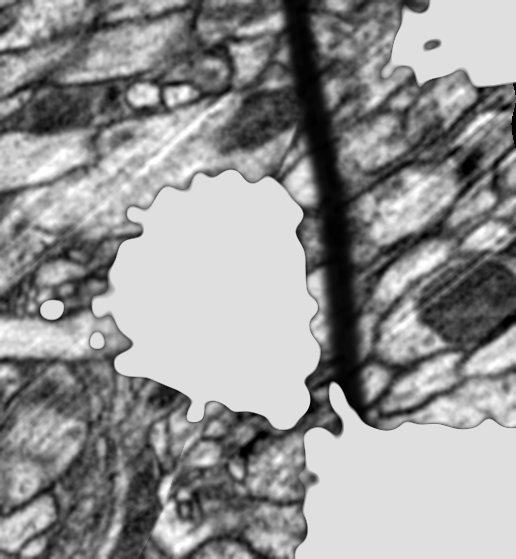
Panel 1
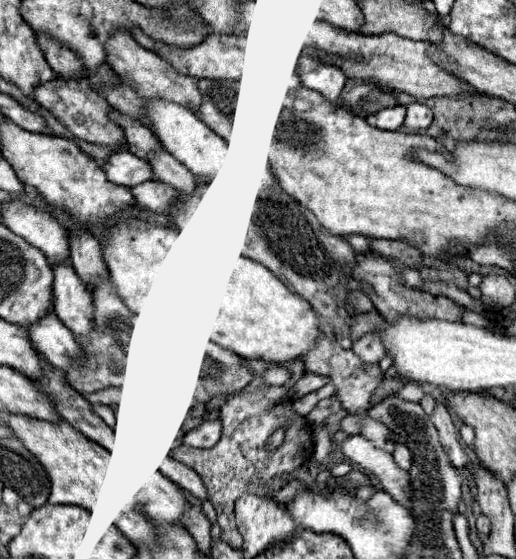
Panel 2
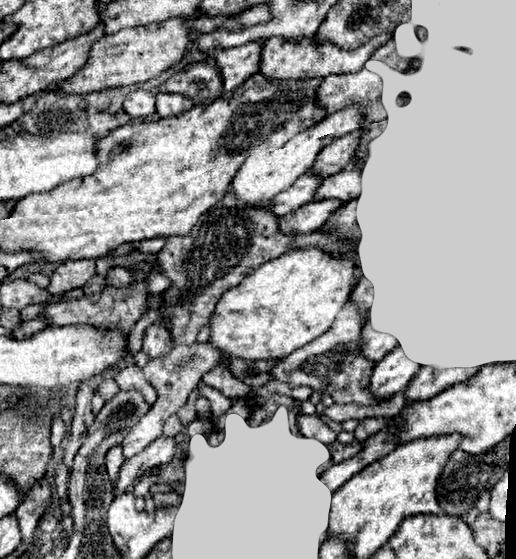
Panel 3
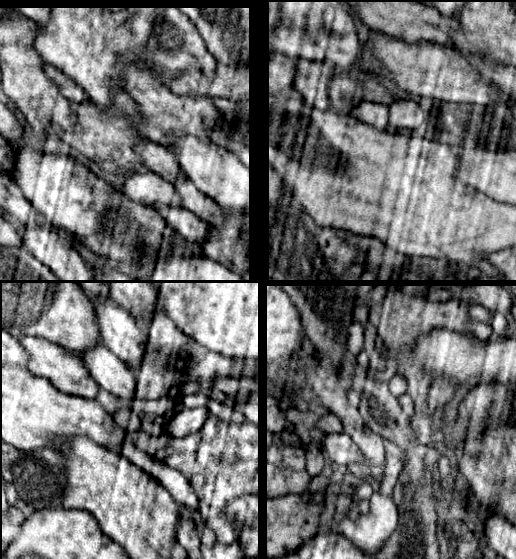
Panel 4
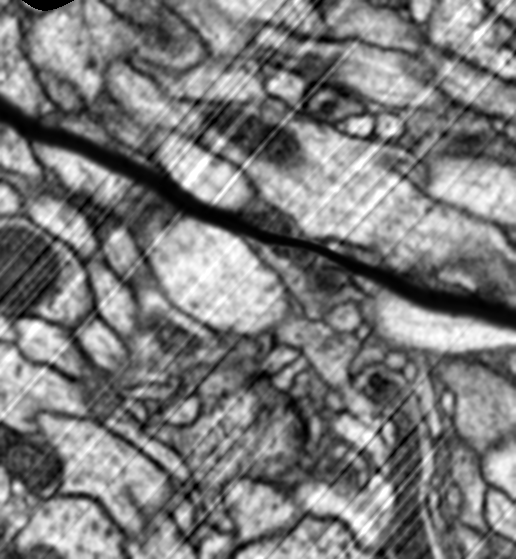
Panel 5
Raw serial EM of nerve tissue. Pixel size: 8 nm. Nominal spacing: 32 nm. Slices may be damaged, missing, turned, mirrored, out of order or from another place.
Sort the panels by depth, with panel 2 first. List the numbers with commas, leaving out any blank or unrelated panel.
2, 5, 3, 1, 4

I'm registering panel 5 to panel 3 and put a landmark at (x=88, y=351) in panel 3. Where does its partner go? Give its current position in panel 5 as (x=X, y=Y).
(x=419, y=318)

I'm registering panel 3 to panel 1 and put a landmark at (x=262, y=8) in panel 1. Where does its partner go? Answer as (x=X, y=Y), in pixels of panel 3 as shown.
(x=245, y=20)

